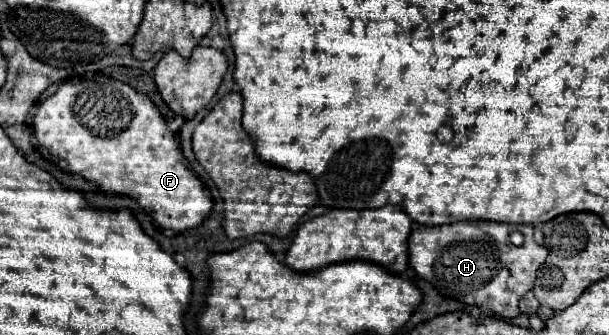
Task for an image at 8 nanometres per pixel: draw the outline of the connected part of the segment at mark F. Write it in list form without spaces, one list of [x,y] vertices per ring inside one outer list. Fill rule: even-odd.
[[[105,75],[63,81],[53,95],[37,103],[31,129],[37,145],[47,149],[49,155],[65,161],[69,173],[81,175],[89,183],[95,183],[95,187],[105,195],[125,195],[135,199],[139,207],[163,229],[182,232],[193,229],[201,225],[201,221],[211,213],[213,199],[203,183],[187,167],[187,161],[179,149],[179,137],[167,129],[161,113],[143,93],[137,93],[133,87],[121,81]]]

